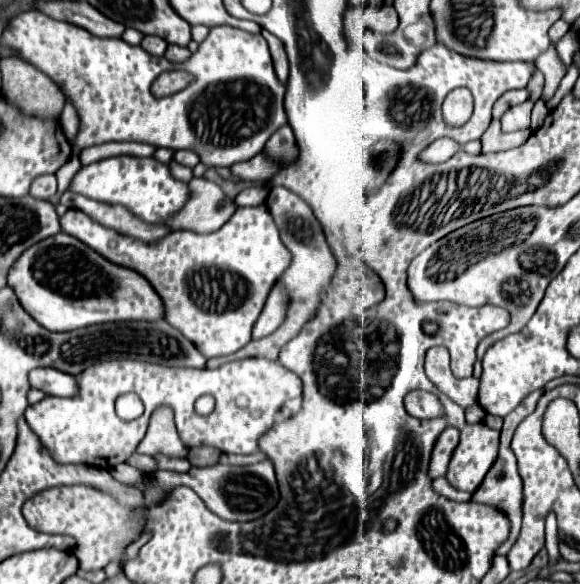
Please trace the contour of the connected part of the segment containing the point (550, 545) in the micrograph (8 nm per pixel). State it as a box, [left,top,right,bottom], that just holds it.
[546,514,558,564]

